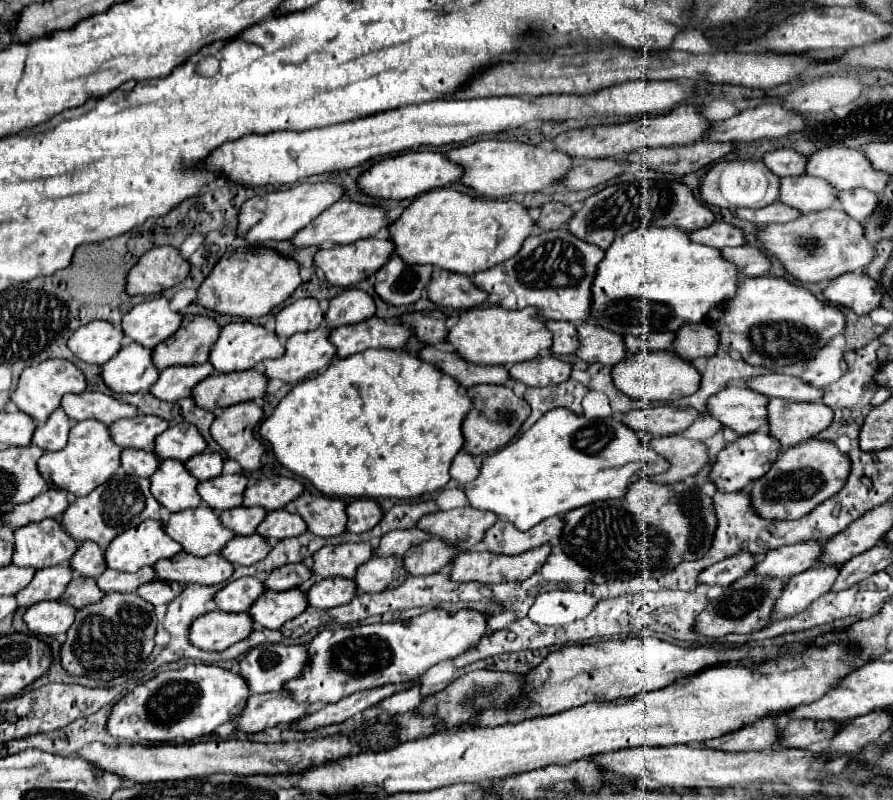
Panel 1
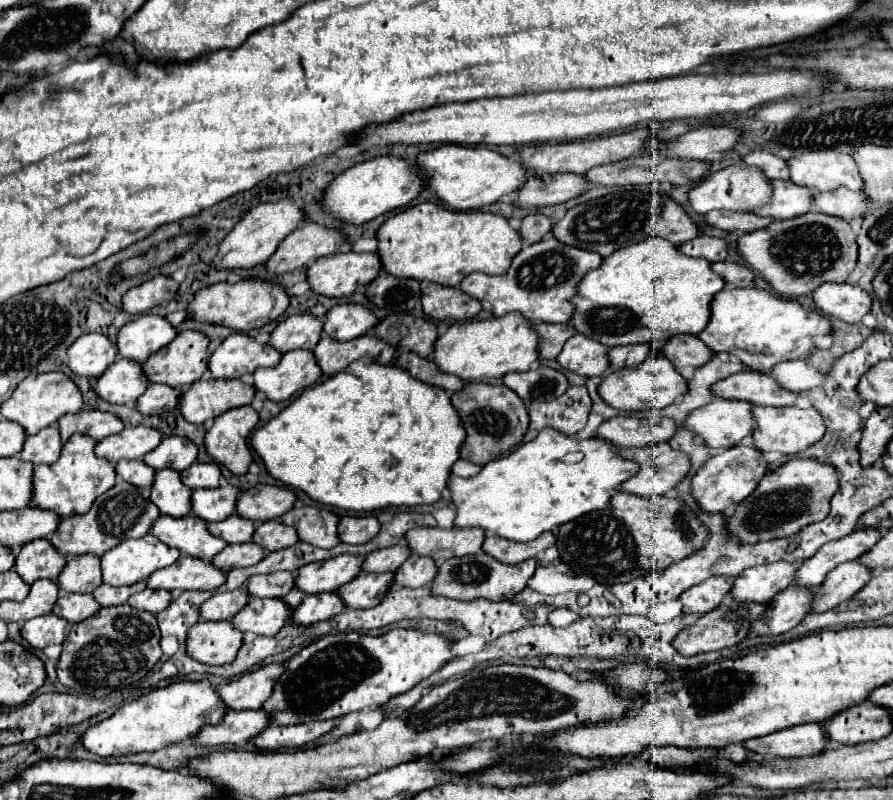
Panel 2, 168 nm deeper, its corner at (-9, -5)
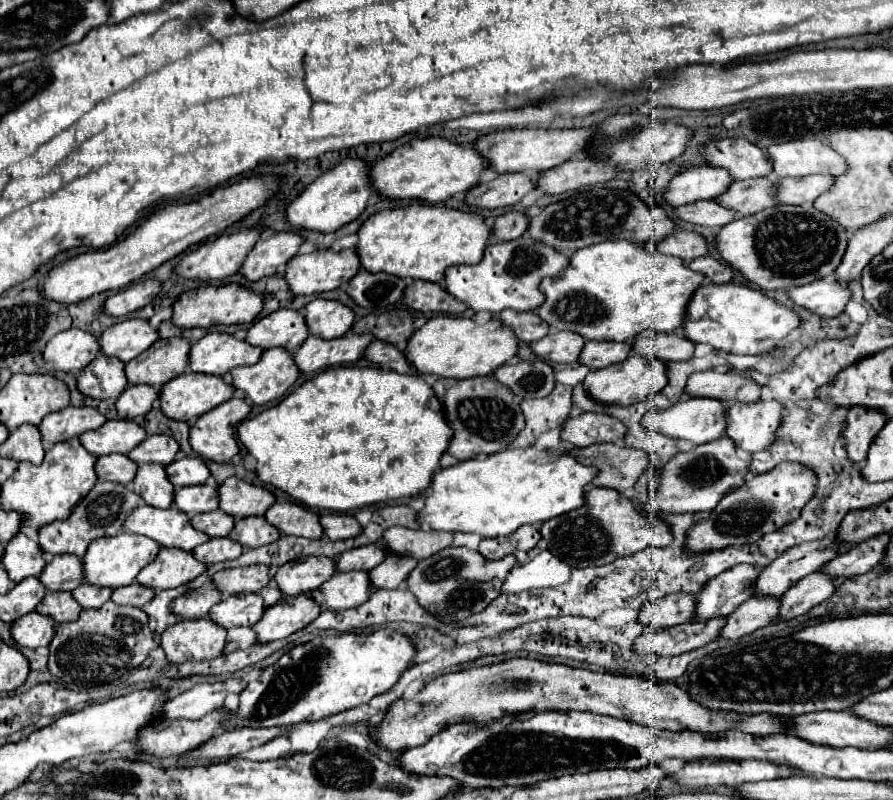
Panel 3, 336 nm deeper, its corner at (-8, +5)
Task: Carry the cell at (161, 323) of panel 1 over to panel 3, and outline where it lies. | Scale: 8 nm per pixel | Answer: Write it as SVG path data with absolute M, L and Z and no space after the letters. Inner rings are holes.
M127 319L105 329L99 337L99 347L105 357L117 357L127 363L147 351L157 339L157 331L147 321Z

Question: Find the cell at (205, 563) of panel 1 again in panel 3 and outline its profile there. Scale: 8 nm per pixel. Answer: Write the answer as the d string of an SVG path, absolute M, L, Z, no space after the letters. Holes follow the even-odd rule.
M159 549L157 557L139 571L135 581L153 591L179 587L205 571L207 565L195 561L189 551L181 549Z

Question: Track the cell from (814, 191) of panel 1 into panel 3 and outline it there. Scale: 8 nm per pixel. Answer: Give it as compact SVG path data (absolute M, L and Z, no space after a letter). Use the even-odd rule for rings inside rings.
M759 177L751 181L735 181L715 199L721 207L731 209L737 217L745 217L777 205L775 201L775 183L771 177Z

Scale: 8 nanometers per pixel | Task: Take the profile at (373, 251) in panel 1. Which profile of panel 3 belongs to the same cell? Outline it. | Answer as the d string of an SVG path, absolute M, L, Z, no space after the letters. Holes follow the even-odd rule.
M329 249L297 255L287 263L285 281L295 295L313 295L337 289L359 271L355 249L333 253Z

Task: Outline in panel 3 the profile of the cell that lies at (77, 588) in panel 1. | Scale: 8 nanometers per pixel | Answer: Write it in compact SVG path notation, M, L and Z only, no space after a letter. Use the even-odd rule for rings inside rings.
M47 591L35 611L51 617L55 623L65 623L65 621L75 621L83 609L79 609L79 605L75 605L75 601L71 601L71 593Z

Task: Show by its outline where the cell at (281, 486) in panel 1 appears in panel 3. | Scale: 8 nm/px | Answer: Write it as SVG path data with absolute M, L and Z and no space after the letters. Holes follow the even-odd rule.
M239 477L225 479L219 485L217 495L219 495L219 509L223 509L223 513L231 513L231 517L235 519L249 517L253 513L265 515L265 511L275 503L275 497L265 487L249 485Z

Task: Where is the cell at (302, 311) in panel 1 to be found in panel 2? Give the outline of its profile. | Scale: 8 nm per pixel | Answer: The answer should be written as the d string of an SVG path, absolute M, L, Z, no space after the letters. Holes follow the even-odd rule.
M306 313L306 315L290 315L272 331L270 345L280 353L288 353L294 349L314 349L322 335L322 323Z

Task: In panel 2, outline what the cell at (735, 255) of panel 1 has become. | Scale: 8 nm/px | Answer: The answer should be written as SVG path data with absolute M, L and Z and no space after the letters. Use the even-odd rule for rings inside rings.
M720 261L712 265L718 275L724 277L726 283L732 283L736 287L750 287L754 283L754 273L746 265L732 263L732 261Z

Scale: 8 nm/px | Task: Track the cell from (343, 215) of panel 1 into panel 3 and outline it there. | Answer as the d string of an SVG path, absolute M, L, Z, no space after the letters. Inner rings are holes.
M285 231L259 239L255 247L249 251L249 255L245 257L239 273L247 281L281 275L287 261L297 255L301 243L303 239L297 233L285 233Z

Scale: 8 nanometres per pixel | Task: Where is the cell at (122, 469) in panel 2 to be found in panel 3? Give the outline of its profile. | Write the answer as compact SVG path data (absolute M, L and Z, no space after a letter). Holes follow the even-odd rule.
M107 455L99 457L95 463L95 473L99 481L111 481L127 485L137 473L137 465L131 463L125 455Z

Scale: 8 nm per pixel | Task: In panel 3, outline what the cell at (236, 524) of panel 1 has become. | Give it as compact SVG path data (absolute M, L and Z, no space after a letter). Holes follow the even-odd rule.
M215 509L209 513L193 515L191 525L209 537L227 537L231 533L231 529L235 527L235 519L227 513L223 513L221 509Z

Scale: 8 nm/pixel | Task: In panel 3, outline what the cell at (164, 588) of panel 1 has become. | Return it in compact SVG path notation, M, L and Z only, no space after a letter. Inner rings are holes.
M131 583L123 589L115 589L111 593L111 601L117 605L133 605L133 607L143 607L147 601L151 601L151 597L155 595L153 589L147 589L139 583Z

